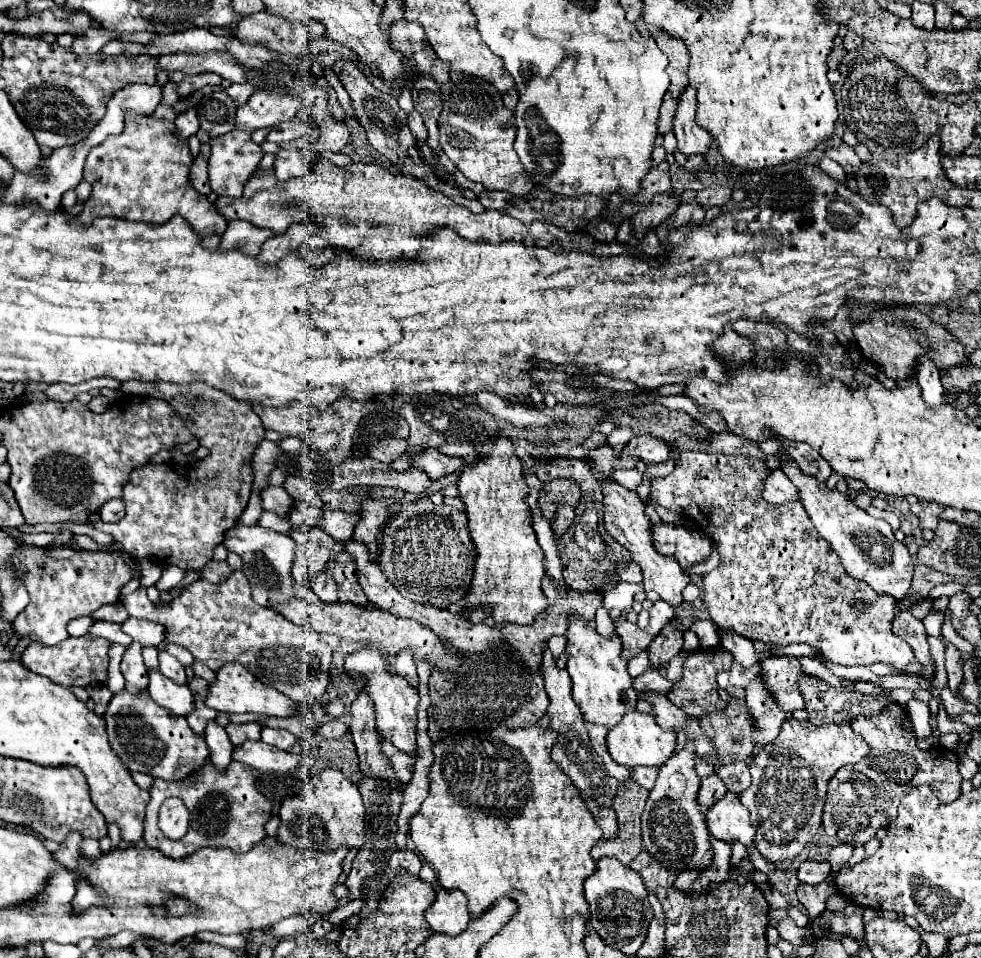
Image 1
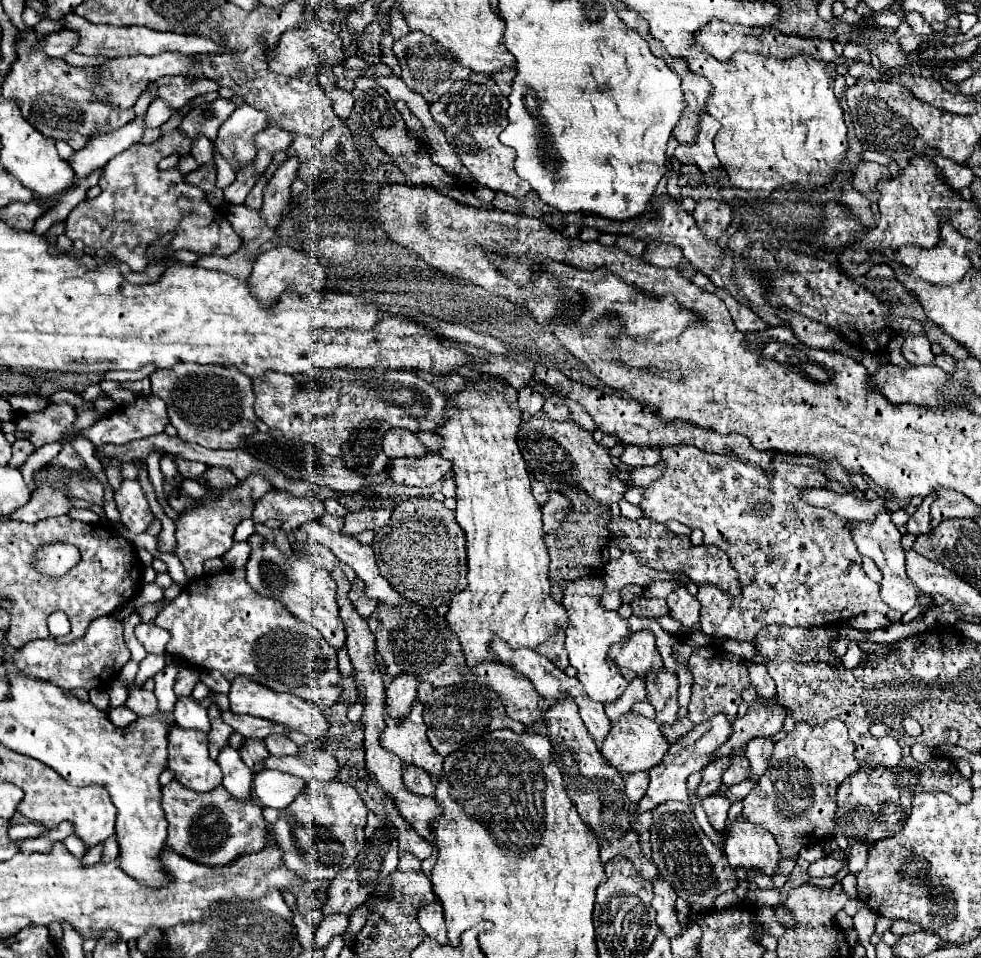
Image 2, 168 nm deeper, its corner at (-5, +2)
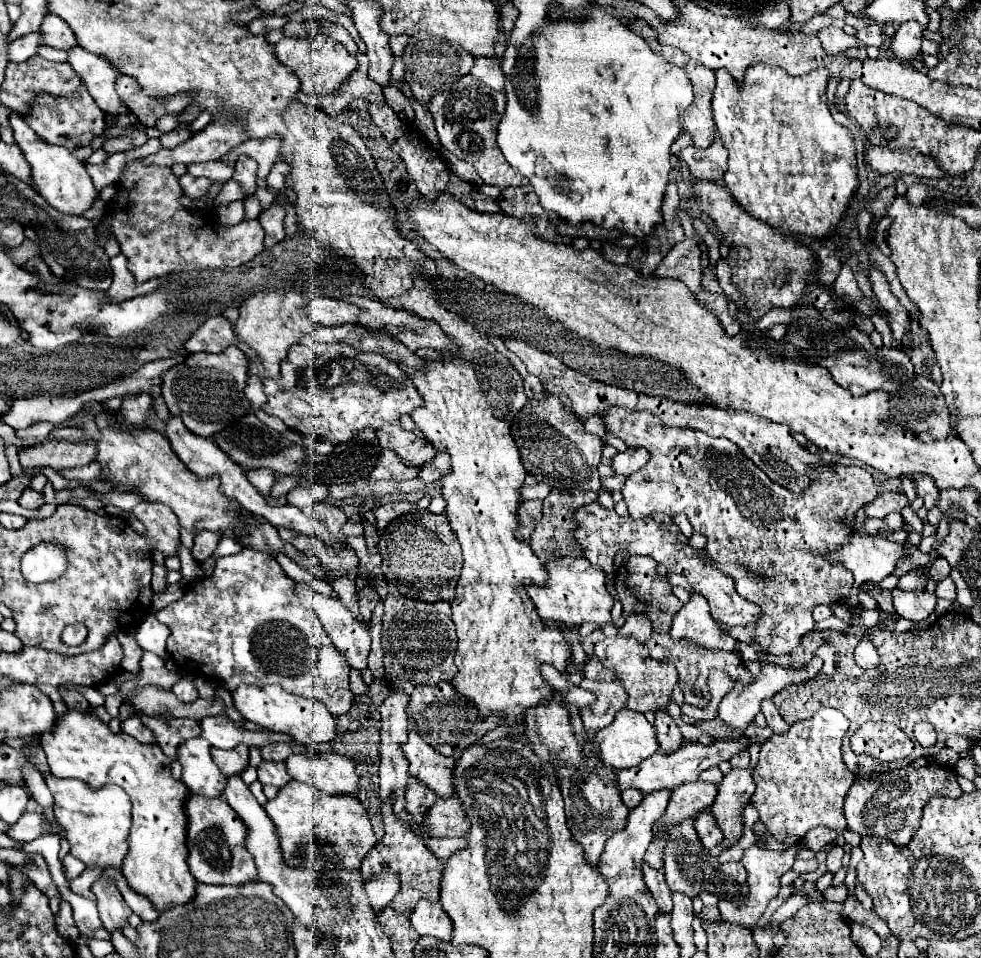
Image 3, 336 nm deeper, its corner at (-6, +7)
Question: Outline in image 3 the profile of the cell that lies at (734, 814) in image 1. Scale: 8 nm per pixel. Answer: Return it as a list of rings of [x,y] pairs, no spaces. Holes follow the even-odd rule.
[[[756,844],[744,852],[742,864],[748,870],[748,886],[752,900],[772,900],[778,896],[780,878],[796,860],[796,848],[784,852],[772,852],[758,848]]]

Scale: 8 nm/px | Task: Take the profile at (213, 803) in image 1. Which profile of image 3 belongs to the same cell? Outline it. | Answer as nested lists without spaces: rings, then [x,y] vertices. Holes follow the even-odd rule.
[[[192,794],[186,802],[188,816],[188,864],[198,882],[204,884],[234,884],[258,882],[254,856],[246,850],[246,828],[222,798],[202,798]]]

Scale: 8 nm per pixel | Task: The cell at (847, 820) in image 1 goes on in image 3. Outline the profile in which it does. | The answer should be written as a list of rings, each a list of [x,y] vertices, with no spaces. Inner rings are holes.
[[[930,764],[914,770],[912,766],[904,766],[900,770],[882,774],[876,782],[858,776],[858,782],[850,788],[846,796],[844,814],[848,820],[848,828],[858,832],[860,836],[878,836],[890,840],[894,846],[906,846],[916,834],[922,820],[922,810],[932,796],[958,798],[960,794],[962,790],[956,782],[956,772],[952,768]]]

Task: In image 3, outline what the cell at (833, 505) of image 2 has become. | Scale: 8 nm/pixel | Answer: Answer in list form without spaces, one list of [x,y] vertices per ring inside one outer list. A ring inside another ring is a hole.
[[[882,492],[866,506],[866,516],[868,518],[886,518],[890,512],[902,512],[904,506],[908,506],[908,498],[904,494]]]

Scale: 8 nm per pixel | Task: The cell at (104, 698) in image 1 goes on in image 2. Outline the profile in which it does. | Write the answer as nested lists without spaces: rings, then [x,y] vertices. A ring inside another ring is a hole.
[[[119,705],[119,707],[109,707],[107,709],[107,717],[109,721],[113,721],[117,727],[127,727],[129,723],[137,721],[137,715],[133,711],[129,711],[129,707]]]

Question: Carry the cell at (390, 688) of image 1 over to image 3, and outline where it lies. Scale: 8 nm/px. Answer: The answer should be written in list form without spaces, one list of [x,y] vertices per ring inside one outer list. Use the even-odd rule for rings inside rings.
[[[414,720],[408,726],[408,742],[402,744],[402,750],[410,762],[408,774],[420,782],[424,782],[436,796],[452,798],[454,796],[454,766],[456,758],[446,758],[438,754],[432,746],[428,746],[416,732]]]

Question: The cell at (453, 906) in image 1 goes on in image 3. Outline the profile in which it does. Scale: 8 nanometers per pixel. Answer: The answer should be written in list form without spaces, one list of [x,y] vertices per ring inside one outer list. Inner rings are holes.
[[[420,900],[410,916],[410,922],[420,936],[434,936],[450,942],[452,922],[438,902]]]

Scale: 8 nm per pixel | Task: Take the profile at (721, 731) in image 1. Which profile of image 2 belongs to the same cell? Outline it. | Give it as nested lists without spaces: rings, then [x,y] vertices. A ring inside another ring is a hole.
[[[723,755],[723,757],[717,757],[715,761],[711,761],[707,767],[703,767],[703,779],[701,779],[701,785],[697,789],[699,797],[705,797],[705,795],[711,795],[711,793],[717,793],[719,787],[721,787],[721,775],[727,771],[727,767],[731,765],[731,755]]]

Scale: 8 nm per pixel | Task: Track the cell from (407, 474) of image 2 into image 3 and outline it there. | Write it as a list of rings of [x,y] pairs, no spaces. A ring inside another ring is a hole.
[[[382,450],[368,480],[370,482],[374,482],[374,480],[402,482],[402,480],[412,480],[416,476],[418,476],[418,470],[410,470],[408,466],[402,466],[402,462],[398,462],[398,458],[394,458],[394,454],[390,454],[390,450]]]

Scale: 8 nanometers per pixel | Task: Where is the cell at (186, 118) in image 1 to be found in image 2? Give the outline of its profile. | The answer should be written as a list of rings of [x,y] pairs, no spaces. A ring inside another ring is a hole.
[[[197,135],[197,139],[193,139],[191,155],[195,157],[195,161],[197,161],[199,165],[213,163],[213,143],[211,143],[205,135]]]

